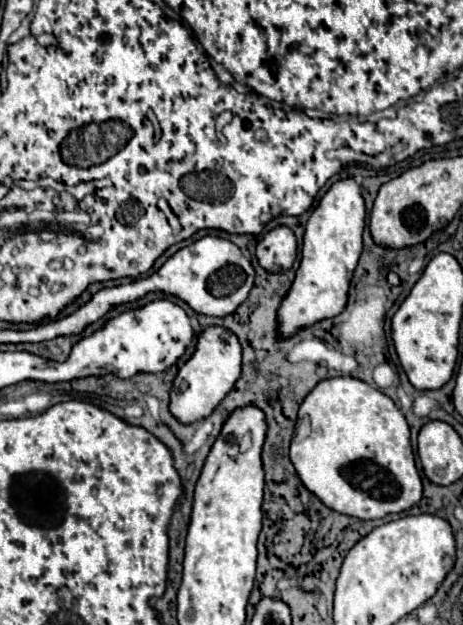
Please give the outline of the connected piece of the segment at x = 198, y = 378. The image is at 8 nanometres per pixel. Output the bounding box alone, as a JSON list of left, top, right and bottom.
[171,325,241,423]

